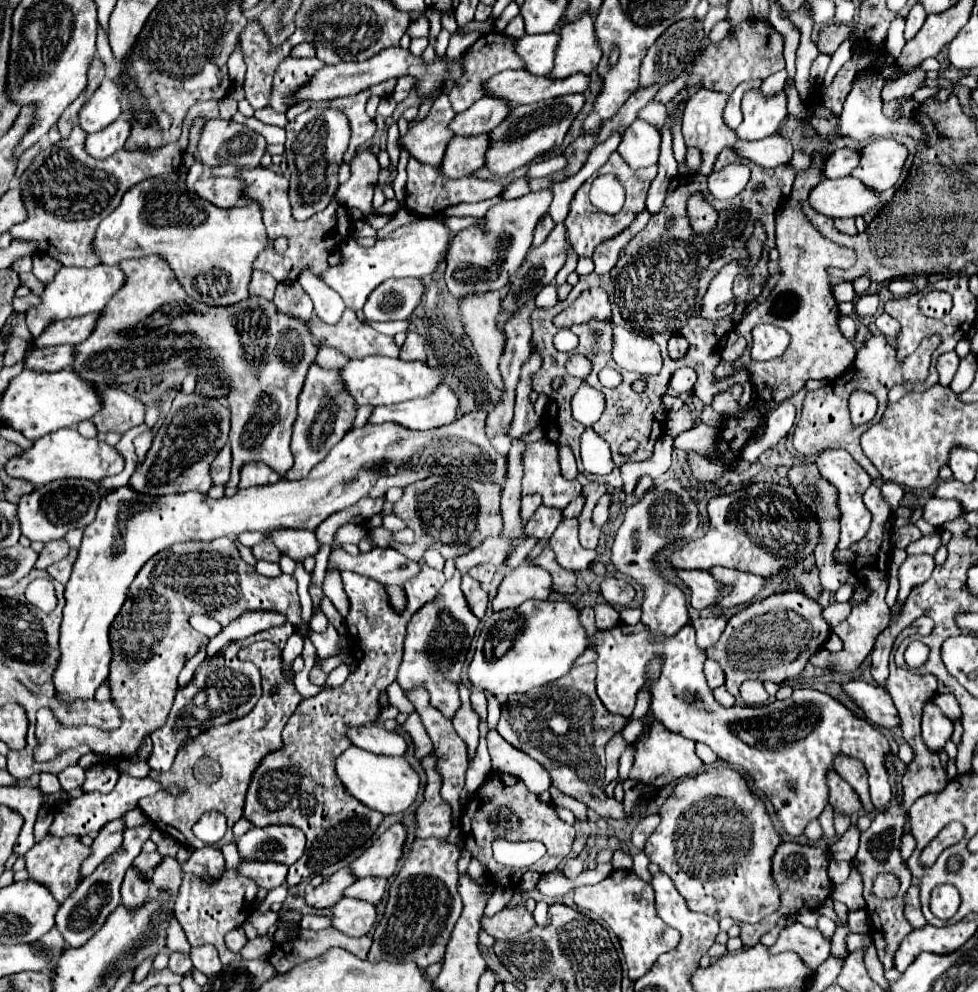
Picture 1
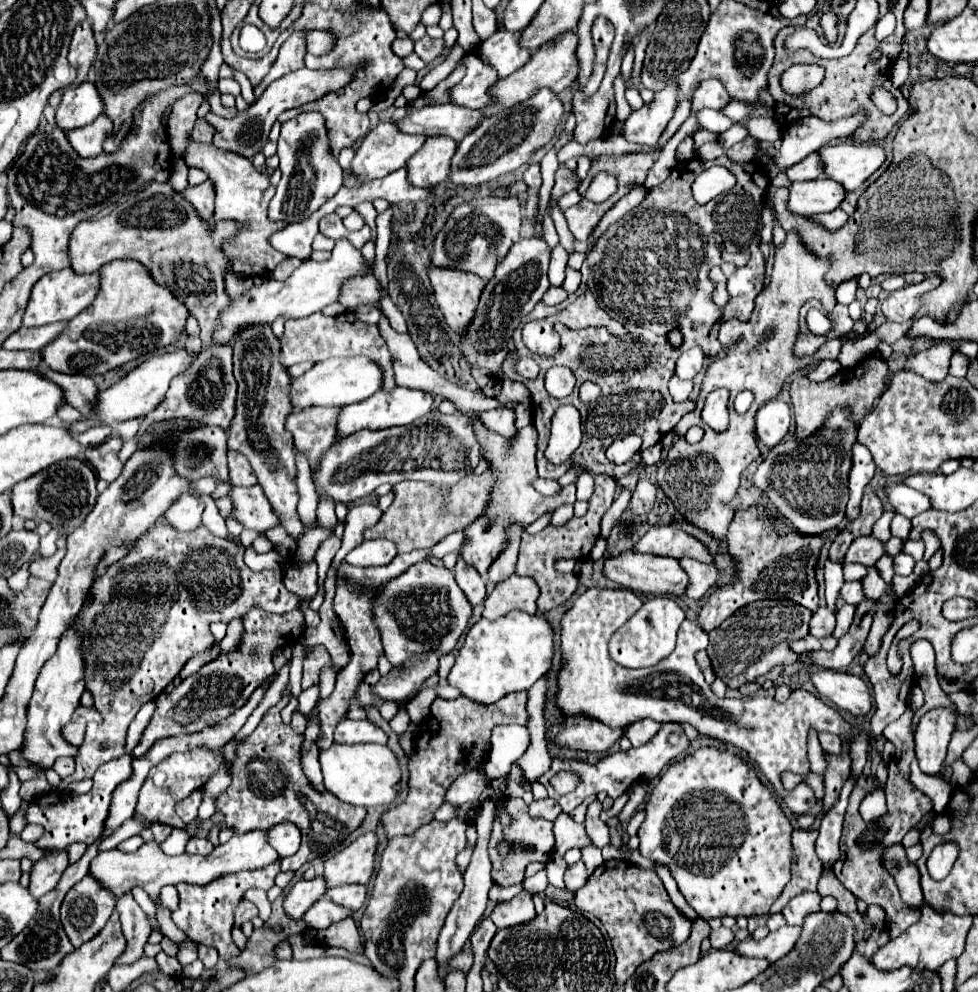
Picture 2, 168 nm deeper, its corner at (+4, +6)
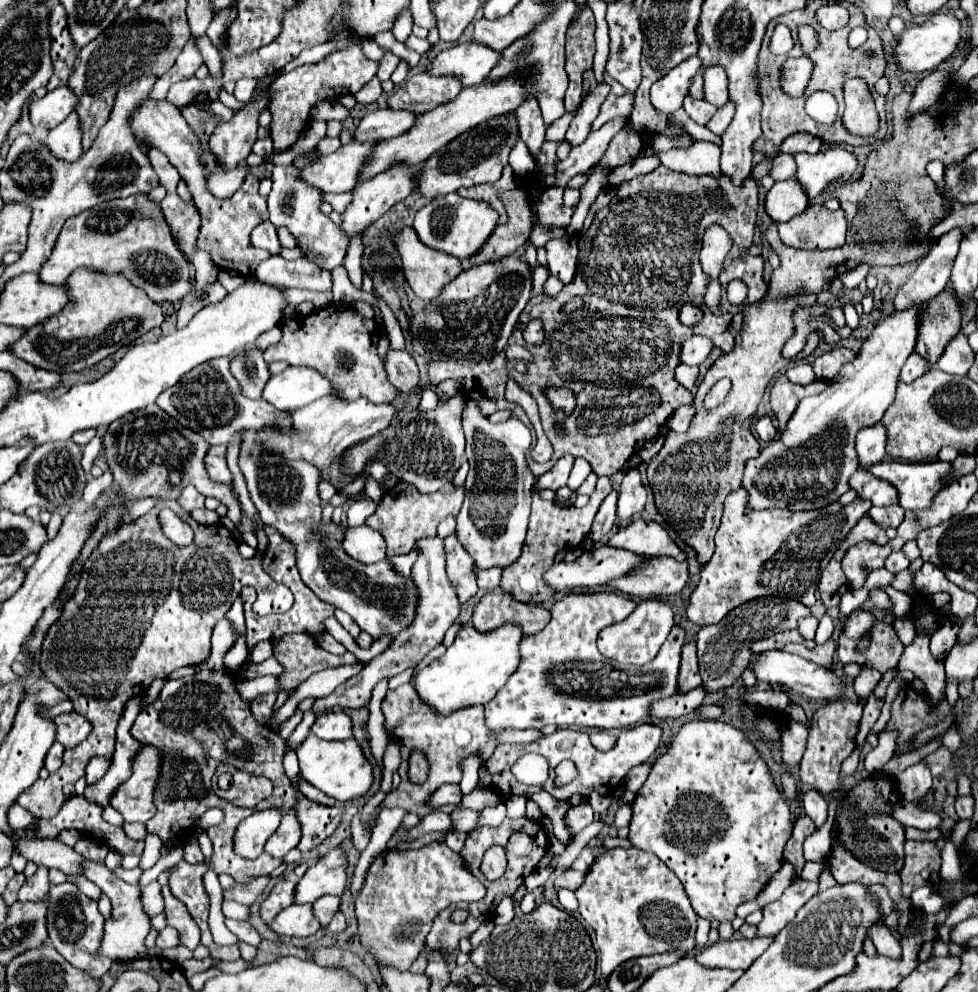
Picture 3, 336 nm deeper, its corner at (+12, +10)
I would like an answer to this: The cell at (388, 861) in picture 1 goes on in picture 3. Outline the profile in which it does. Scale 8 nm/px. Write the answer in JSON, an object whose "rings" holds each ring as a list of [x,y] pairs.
{"rings":[[[337,846],[311,866],[297,884],[295,902],[315,902],[323,894],[343,894],[347,886],[347,852]]]}

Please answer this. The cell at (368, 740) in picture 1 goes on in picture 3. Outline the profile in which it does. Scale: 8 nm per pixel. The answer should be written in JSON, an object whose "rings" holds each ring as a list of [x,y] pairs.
{"rings":[[[335,710],[331,714],[321,714],[311,732],[323,740],[343,740],[353,736],[353,726],[351,718],[343,710]]]}

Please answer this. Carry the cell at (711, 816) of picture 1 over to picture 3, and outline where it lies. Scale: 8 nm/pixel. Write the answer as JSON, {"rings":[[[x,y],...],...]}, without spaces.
{"rings":[[[693,720],[681,726],[667,754],[659,756],[633,800],[629,840],[635,848],[659,856],[681,880],[691,906],[707,920],[733,920],[735,908],[755,900],[783,864],[783,848],[793,830],[791,810],[773,784],[769,768],[755,746],[733,726]]]}

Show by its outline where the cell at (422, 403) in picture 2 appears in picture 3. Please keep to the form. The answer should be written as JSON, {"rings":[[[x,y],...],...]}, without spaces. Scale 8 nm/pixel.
{"rings":[[[325,396],[305,408],[299,408],[291,412],[293,416],[293,426],[295,432],[283,434],[273,428],[263,428],[259,430],[259,438],[265,442],[265,446],[277,454],[283,454],[289,460],[303,458],[309,464],[313,464],[319,470],[329,468],[329,464],[343,454],[349,446],[357,444],[359,440],[365,440],[383,428],[387,428],[391,422],[397,418],[397,404],[393,402],[383,402],[383,404],[373,404],[365,398],[357,398],[353,402],[341,398],[341,396]]]}

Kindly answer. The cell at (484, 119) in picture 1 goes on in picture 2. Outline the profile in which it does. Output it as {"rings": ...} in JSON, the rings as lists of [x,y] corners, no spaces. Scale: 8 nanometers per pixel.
{"rings":[[[429,106],[415,110],[393,122],[403,134],[423,134],[423,136],[449,136],[455,142],[461,142],[465,134],[477,126],[477,110],[461,110],[461,106]]]}

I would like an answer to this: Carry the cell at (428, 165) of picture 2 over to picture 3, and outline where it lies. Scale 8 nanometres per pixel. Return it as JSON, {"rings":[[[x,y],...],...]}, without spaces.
{"rings":[[[393,166],[393,170],[385,170],[385,174],[377,174],[377,178],[369,178],[369,182],[359,182],[353,190],[353,200],[343,214],[341,228],[349,236],[355,236],[361,230],[365,230],[371,222],[375,222],[381,214],[385,214],[393,204],[397,204],[399,200],[413,194],[417,190],[417,184],[413,182],[413,178],[417,178],[417,170],[419,168],[415,168],[415,166],[413,168],[411,166]]]}

